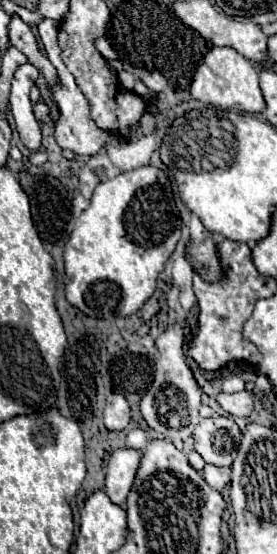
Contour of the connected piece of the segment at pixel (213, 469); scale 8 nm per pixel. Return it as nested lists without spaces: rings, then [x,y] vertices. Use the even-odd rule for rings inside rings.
[[[206,465],[202,471],[202,477],[206,479],[206,483],[216,489],[222,491],[228,483],[230,483],[230,467],[216,467],[216,465]]]

